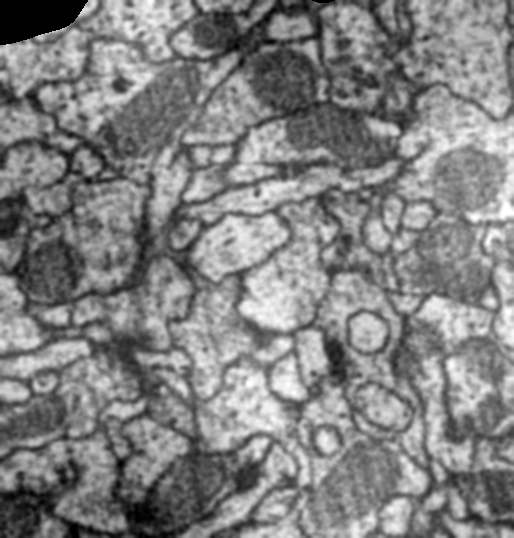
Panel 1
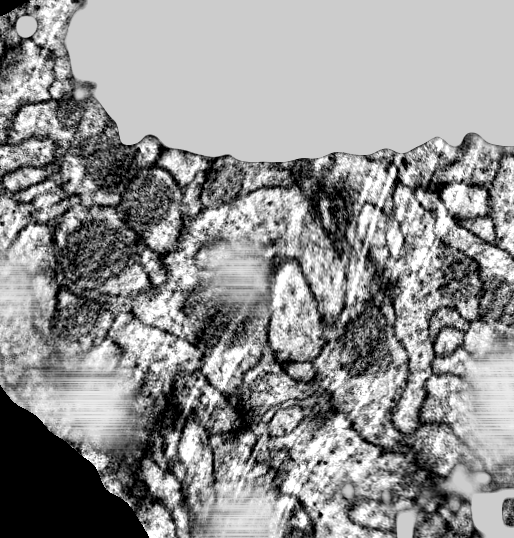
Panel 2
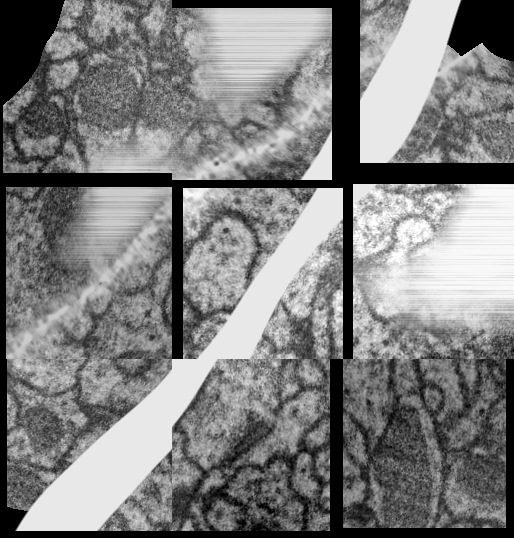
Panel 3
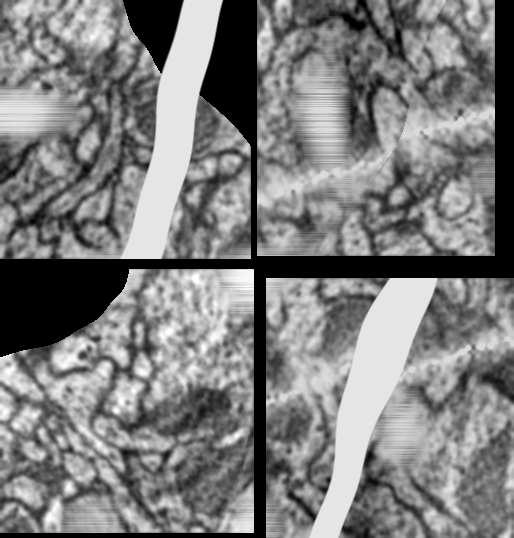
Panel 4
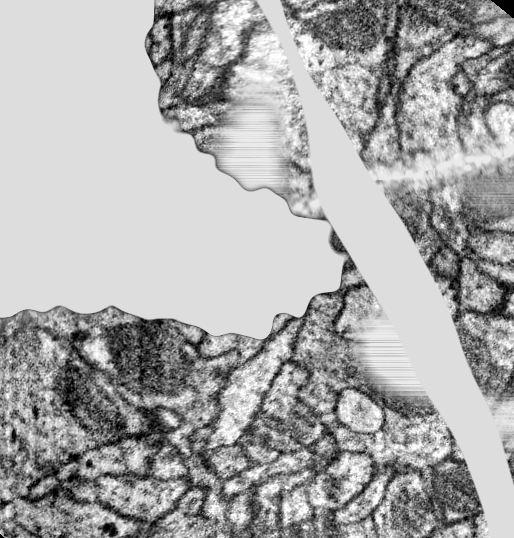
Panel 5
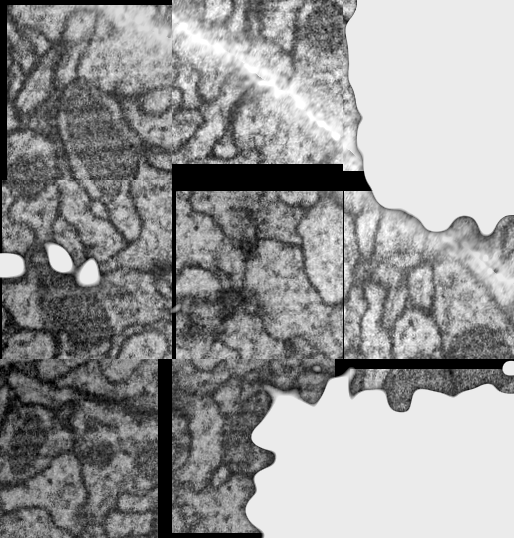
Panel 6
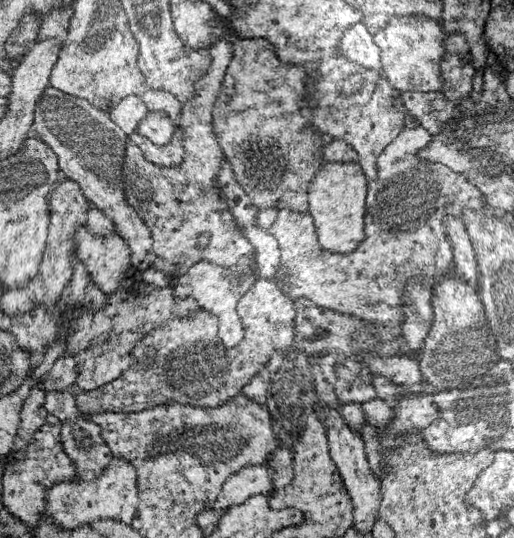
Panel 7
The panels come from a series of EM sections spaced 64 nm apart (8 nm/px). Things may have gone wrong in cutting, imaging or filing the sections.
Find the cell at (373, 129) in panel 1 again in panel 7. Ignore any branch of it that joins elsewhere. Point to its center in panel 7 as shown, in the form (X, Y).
(416, 413)

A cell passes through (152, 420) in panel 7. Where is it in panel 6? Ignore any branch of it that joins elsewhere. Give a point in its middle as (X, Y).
(121, 454)

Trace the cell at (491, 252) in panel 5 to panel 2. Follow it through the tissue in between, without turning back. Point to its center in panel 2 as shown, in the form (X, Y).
(284, 421)

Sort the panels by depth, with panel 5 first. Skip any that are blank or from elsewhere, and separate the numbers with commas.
5, 4, 2, 7, 3, 6, 1

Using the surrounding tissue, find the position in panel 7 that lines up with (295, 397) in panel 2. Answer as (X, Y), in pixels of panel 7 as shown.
(339, 116)

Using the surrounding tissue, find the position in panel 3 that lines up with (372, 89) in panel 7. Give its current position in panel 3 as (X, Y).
(113, 355)

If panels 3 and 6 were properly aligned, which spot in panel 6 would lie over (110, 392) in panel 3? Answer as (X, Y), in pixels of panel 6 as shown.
(339, 50)

